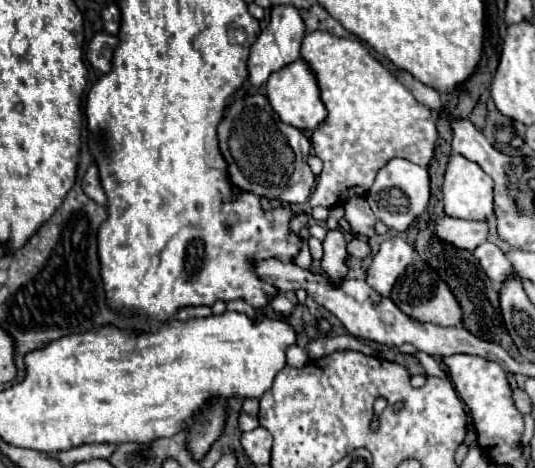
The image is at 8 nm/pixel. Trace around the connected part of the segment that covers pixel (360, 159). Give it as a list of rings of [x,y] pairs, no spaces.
[[[313,31],[303,39],[301,57],[311,65],[321,89],[321,101],[327,107],[325,121],[311,137],[315,155],[323,161],[323,171],[309,199],[311,207],[335,207],[353,197],[365,197],[377,171],[393,157],[421,167],[429,165],[437,143],[433,113],[359,39],[341,39],[325,31]]]

